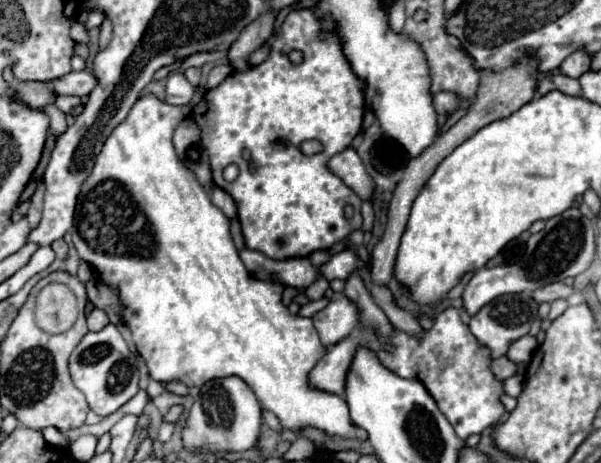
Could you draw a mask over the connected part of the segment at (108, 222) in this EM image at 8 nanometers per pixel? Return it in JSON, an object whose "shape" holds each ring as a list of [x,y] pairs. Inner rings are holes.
{"shape":[[[198,87],[196,89],[196,95],[192,99],[192,103],[188,105],[170,105],[170,103],[164,103],[160,101],[156,95],[152,93],[144,93],[138,97],[138,101],[134,103],[134,107],[130,109],[128,117],[110,133],[110,137],[106,139],[100,155],[96,157],[96,163],[94,163],[94,169],[92,173],[88,175],[88,179],[82,183],[82,189],[80,189],[80,195],[78,195],[78,203],[76,203],[76,217],[74,217],[74,227],[72,227],[72,241],[74,241],[74,247],[78,251],[78,255],[90,265],[94,267],[98,279],[116,289],[118,291],[118,299],[120,299],[120,305],[122,305],[122,321],[126,323],[126,327],[130,329],[132,333],[132,339],[136,343],[136,349],[140,353],[140,357],[146,361],[146,367],[150,371],[150,377],[160,381],[160,383],[166,383],[166,381],[172,381],[172,379],[178,379],[182,383],[186,383],[188,387],[194,387],[194,385],[204,385],[206,381],[210,379],[218,379],[218,377],[228,377],[228,375],[236,375],[240,379],[244,379],[248,383],[248,387],[254,391],[254,395],[258,397],[258,401],[262,403],[264,409],[270,409],[272,413],[276,413],[276,417],[280,419],[282,427],[288,427],[288,429],[302,429],[306,425],[312,425],[312,427],[318,427],[322,431],[326,431],[328,435],[340,435],[340,437],[362,437],[366,439],[366,431],[364,429],[358,429],[356,425],[352,425],[350,421],[350,415],[348,415],[348,407],[344,403],[342,397],[338,395],[328,395],[328,393],[322,393],[322,391],[316,391],[312,387],[308,387],[308,371],[316,365],[316,361],[326,353],[318,335],[316,335],[316,329],[312,327],[312,319],[304,319],[304,317],[296,317],[296,315],[290,315],[290,311],[282,305],[282,285],[280,283],[270,283],[270,281],[262,281],[262,279],[256,279],[252,277],[240,255],[238,255],[238,249],[232,241],[232,235],[230,235],[230,219],[212,203],[212,197],[208,193],[206,187],[202,187],[196,179],[196,175],[192,171],[188,171],[188,167],[184,167],[184,163],[180,163],[176,151],[174,151],[174,145],[172,145],[172,133],[176,129],[176,125],[188,117],[192,113],[192,109],[200,103],[200,99],[204,97],[206,89]]]}

